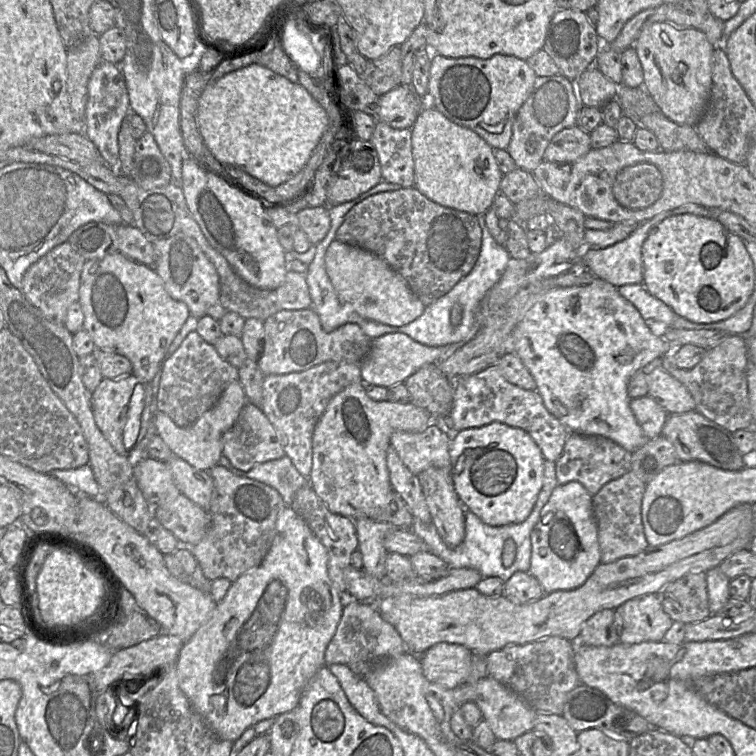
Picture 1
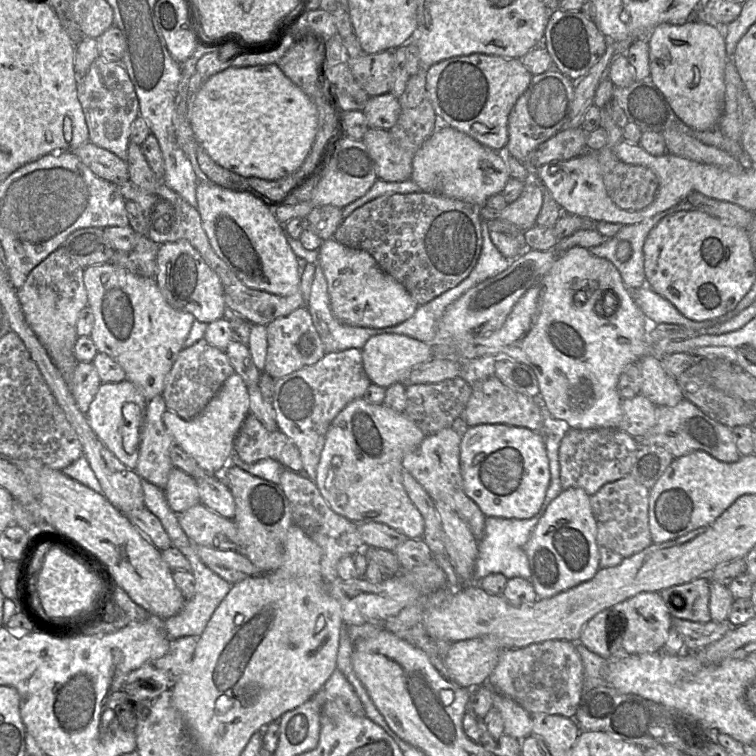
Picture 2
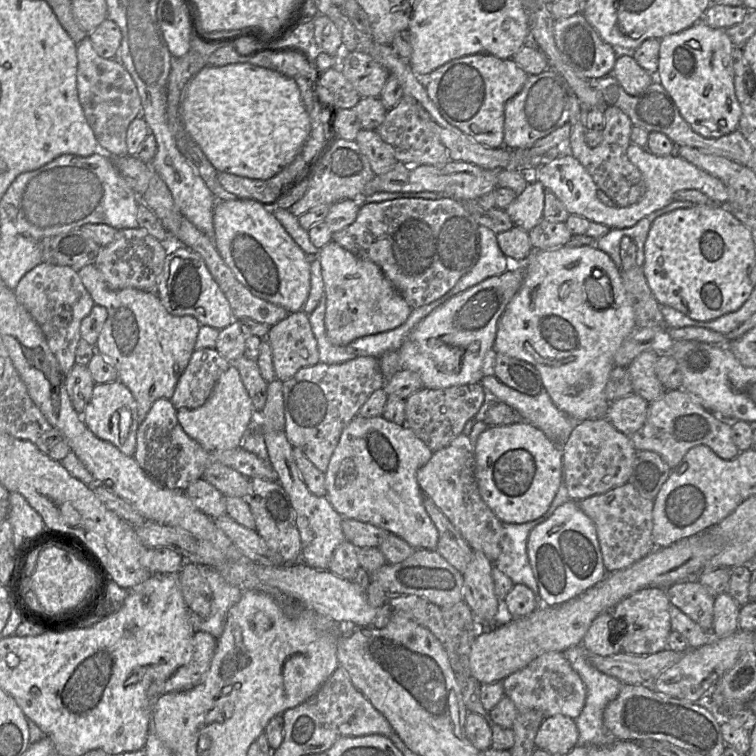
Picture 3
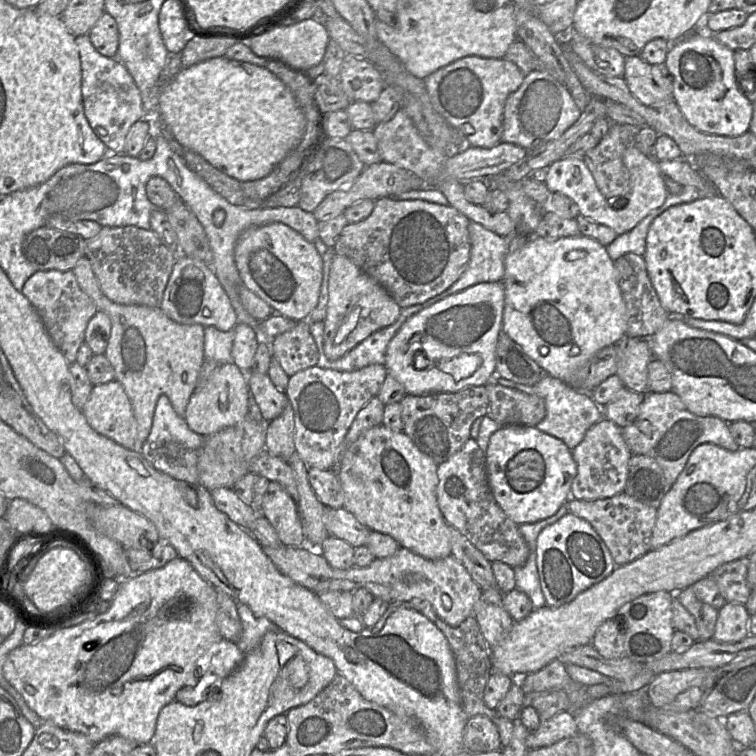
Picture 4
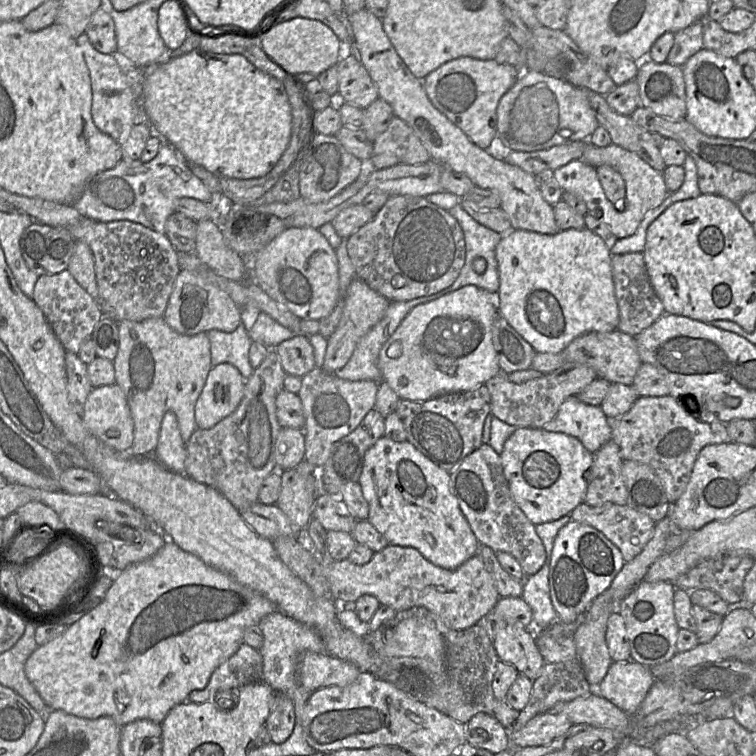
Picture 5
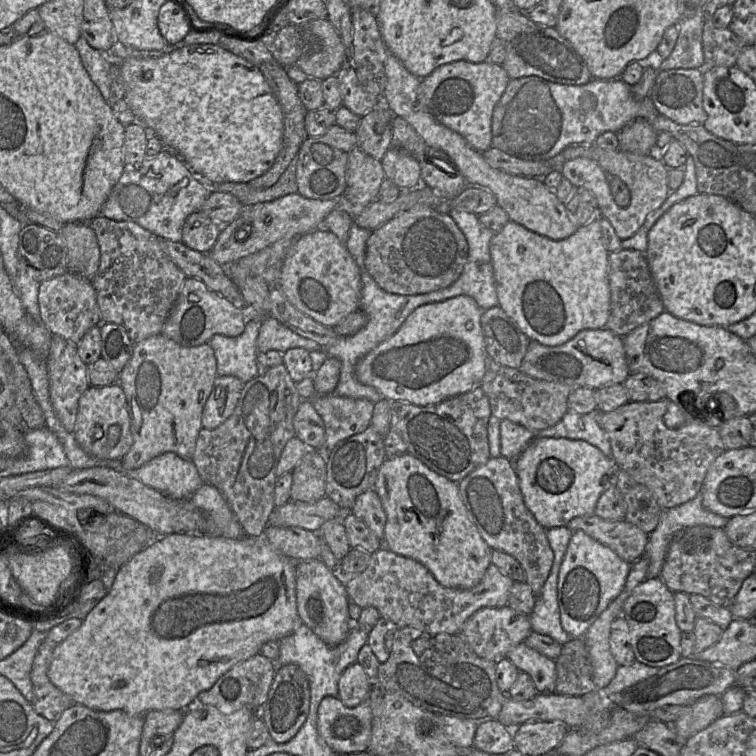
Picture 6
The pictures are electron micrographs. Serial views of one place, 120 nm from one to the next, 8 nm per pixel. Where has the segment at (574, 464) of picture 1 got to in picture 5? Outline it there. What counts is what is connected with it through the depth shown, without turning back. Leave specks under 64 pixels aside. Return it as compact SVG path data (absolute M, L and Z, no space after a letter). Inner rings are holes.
M612 439L593 454L591 468L585 472L588 481L585 503L591 506L627 503L628 491L622 474L623 461L620 447Z

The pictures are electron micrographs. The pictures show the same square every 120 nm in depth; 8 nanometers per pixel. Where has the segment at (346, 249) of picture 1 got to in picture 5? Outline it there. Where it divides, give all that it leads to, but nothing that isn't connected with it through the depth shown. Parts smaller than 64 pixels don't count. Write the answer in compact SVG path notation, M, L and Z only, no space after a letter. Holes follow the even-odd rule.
M362 279L352 280L342 298L343 310L334 332L327 338L327 348L322 369L334 373L343 368L351 358L359 340L384 316L390 301L373 290Z

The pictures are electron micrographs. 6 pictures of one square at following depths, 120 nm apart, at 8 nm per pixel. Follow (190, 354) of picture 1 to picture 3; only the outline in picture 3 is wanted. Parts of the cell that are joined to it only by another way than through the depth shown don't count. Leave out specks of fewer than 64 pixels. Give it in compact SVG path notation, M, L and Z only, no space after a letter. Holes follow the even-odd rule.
M215 348L194 350L170 399L175 409L196 409L202 406L231 364Z

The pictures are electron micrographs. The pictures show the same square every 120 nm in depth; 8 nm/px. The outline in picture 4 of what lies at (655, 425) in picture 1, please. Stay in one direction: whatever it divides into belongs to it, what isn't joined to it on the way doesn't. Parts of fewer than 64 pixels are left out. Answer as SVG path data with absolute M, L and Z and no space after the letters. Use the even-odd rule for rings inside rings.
M623 388L603 408L603 415L623 428L631 425L639 414L644 394Z

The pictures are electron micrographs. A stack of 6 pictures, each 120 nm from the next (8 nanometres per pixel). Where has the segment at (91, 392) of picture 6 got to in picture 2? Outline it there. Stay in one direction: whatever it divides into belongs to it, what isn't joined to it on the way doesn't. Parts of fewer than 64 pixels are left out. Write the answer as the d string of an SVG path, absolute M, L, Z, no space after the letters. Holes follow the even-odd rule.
M127 379L118 383L101 383L85 414L94 434L130 470L137 466L147 402L139 389Z

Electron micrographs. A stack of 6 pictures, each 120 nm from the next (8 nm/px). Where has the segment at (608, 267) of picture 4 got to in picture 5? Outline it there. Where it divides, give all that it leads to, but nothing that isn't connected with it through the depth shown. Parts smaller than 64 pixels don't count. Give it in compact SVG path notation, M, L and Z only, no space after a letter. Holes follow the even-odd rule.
M568 229L546 235L510 230L497 244L499 289L496 304L500 313L539 353L559 353L578 336L588 332L617 330L619 310L614 292L611 253L602 238L586 229Z

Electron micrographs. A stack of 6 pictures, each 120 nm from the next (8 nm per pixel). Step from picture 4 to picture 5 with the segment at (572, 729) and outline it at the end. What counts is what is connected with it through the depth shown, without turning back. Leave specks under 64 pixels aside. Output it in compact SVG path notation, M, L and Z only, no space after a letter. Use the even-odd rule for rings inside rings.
M545 712L531 719L512 736L515 748L548 745L565 734L573 723L562 714Z

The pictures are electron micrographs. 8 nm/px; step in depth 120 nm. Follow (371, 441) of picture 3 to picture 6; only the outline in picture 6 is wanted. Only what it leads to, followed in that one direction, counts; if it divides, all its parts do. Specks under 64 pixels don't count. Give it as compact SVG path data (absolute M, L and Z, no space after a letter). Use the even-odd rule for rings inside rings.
M409 453L386 458L373 490L379 495L387 516L384 546L392 552L423 564L444 587L470 589L483 578L491 562L491 547L484 541L460 496L458 484L439 475Z

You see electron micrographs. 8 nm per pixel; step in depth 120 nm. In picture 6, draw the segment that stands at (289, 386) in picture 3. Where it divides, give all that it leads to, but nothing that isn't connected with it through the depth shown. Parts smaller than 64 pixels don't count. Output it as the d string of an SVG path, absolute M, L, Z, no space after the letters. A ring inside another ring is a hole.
M335 393L315 395L311 403L325 425L325 441L318 450L328 455L341 441L365 431L370 425L375 403Z

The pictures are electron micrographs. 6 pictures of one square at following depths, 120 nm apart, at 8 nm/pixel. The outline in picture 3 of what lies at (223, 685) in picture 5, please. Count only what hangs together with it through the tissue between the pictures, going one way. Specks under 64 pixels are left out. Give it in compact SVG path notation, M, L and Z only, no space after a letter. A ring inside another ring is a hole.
M195 632L192 638L191 659L176 670L164 683L162 694L183 691L197 685L210 667L217 638L207 632Z

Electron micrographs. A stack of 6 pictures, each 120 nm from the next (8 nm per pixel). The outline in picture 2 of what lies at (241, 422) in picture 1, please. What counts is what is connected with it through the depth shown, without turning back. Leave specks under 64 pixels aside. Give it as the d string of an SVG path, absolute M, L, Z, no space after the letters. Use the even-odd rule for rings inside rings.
M251 413L236 435L234 453L247 464L271 458L285 469L295 473L303 472L300 452L294 442L279 430L268 431Z

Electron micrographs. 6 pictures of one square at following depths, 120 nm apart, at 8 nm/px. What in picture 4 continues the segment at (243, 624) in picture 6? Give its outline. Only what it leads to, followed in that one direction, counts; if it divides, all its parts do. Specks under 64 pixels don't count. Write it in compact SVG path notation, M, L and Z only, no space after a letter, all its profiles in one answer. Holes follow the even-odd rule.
M178 556L161 568L143 573L133 573L129 578L122 579L119 589L111 601L111 606L106 612L101 614L87 613L87 619L77 625L56 629L48 638L37 643L22 644L12 650L3 664L3 676L23 697L28 707L44 722L52 722L60 728L82 733L94 744L109 736L121 736L137 745L152 743L161 709L176 700L179 690L186 686L197 685L199 681L198 659L209 650L211 645L223 639L216 625L217 611L217 589L207 582L187 560Z

